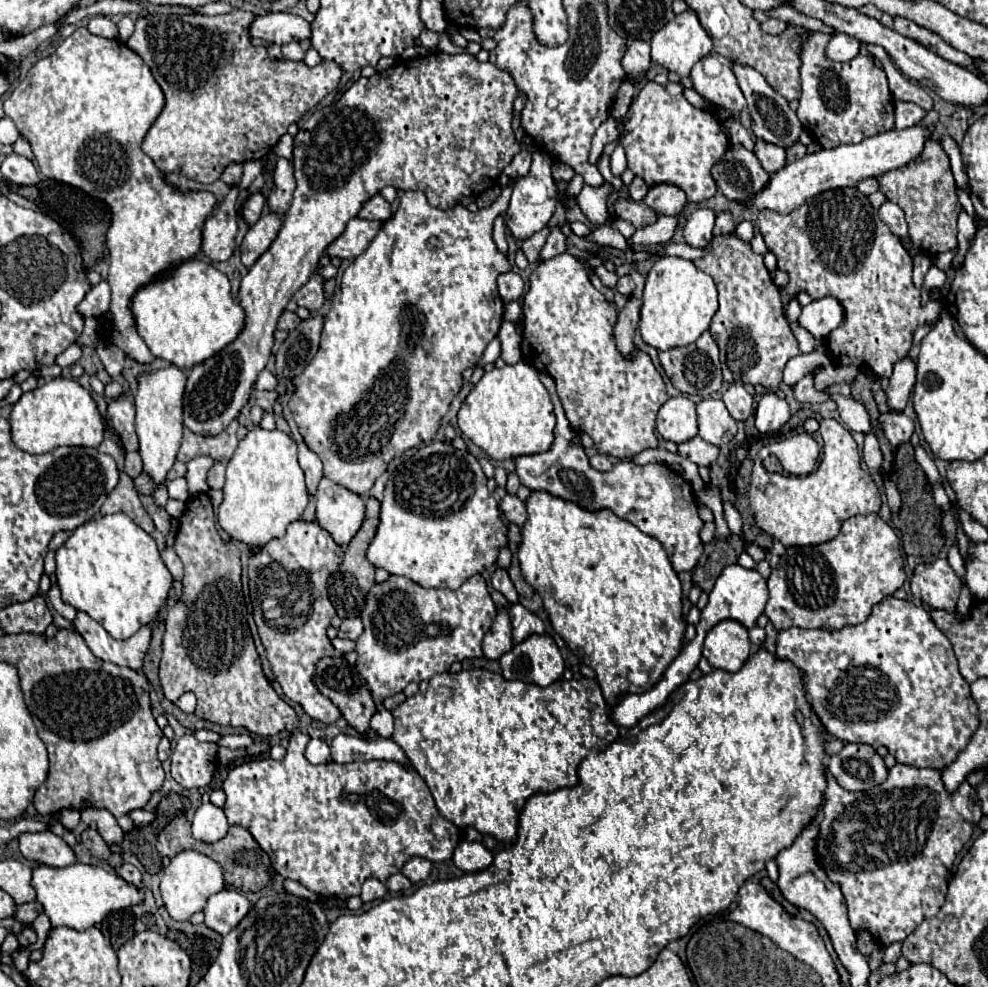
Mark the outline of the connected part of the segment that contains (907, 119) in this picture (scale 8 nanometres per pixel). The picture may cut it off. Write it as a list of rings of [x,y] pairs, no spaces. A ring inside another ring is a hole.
[[[898,100],[895,101],[894,104],[894,127],[898,128],[898,130],[902,130],[902,128],[906,128],[906,126],[918,124],[926,115],[926,111],[913,102],[902,102],[902,100]]]

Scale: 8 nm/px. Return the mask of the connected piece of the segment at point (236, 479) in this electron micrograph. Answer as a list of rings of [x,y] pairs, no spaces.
[[[254,428],[240,440],[238,450],[226,466],[224,500],[218,510],[218,524],[234,540],[252,548],[266,546],[272,538],[284,534],[286,526],[300,520],[308,506],[304,472],[298,464],[296,442],[280,430]]]

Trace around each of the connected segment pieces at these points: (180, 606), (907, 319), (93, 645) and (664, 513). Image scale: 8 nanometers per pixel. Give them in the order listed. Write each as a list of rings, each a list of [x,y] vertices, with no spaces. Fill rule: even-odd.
[[[208,494],[190,496],[186,502],[186,510],[180,516],[178,536],[174,540],[174,552],[180,556],[184,564],[184,580],[182,580],[182,596],[166,614],[166,634],[162,644],[162,660],[160,660],[160,686],[164,696],[170,702],[176,702],[184,692],[194,692],[198,698],[196,716],[222,726],[244,726],[248,732],[256,736],[274,736],[282,730],[292,732],[298,726],[296,712],[278,698],[274,688],[268,684],[262,666],[258,662],[258,654],[254,648],[254,640],[244,618],[244,596],[240,584],[240,550],[234,544],[228,544],[220,538],[214,522],[212,500]]]
[[[856,188],[826,190],[788,214],[760,210],[756,226],[764,236],[768,250],[776,254],[778,268],[790,274],[790,284],[786,288],[790,296],[796,296],[798,292],[808,292],[810,298],[824,298],[832,294],[844,306],[844,326],[834,330],[826,340],[826,346],[836,364],[854,364],[858,368],[872,370],[880,378],[890,378],[894,364],[908,356],[916,328],[934,324],[938,320],[940,306],[920,304],[920,290],[916,290],[912,284],[910,254],[904,250],[900,238],[896,238],[878,218],[878,210],[872,208],[868,198]]]
[[[78,612],[74,628],[82,634],[88,648],[94,656],[98,656],[104,662],[112,662],[118,666],[132,668],[136,672],[142,670],[144,656],[150,648],[152,640],[152,626],[142,626],[134,636],[128,640],[114,640],[96,620],[92,620],[86,612]]]
[[[550,378],[546,384],[546,390],[552,396],[556,418],[560,420],[560,430],[556,430],[556,438],[552,444],[552,450],[542,454],[530,454],[530,456],[518,456],[514,458],[516,474],[524,486],[530,490],[546,490],[558,498],[576,502],[584,506],[586,510],[612,510],[618,518],[634,524],[644,534],[660,540],[664,546],[672,568],[676,572],[692,570],[704,550],[704,544],[700,542],[700,528],[704,522],[700,522],[698,506],[694,492],[690,484],[680,474],[672,474],[672,470],[664,464],[644,464],[638,466],[632,460],[622,460],[614,464],[610,472],[598,472],[590,466],[588,456],[580,442],[574,442],[578,436],[560,404],[556,382]]]

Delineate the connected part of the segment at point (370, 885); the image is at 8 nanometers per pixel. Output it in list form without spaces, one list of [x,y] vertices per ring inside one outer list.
[[[368,878],[364,882],[364,886],[362,886],[360,898],[362,898],[362,902],[372,902],[376,898],[382,898],[384,894],[386,894],[386,886],[380,880],[376,880],[376,878]]]

